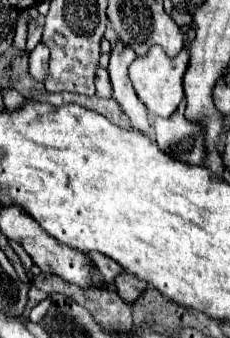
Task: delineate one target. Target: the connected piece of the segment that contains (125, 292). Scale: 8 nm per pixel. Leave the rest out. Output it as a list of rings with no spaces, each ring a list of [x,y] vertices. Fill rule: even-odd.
[[[120,273],[120,275],[114,279],[114,283],[116,283],[118,295],[120,295],[126,303],[134,303],[134,301],[140,297],[140,293],[146,289],[146,281],[138,279],[138,277],[130,275],[130,273]]]

